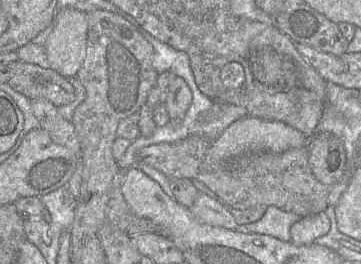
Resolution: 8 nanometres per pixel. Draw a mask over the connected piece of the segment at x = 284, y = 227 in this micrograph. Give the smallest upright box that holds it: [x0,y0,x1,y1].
[240,206,302,241]

